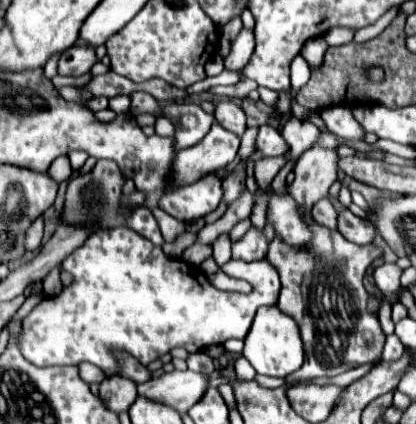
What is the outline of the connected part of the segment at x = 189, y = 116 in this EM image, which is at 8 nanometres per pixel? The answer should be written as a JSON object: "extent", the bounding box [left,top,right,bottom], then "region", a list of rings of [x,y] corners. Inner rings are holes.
{"extent":[162,104,214,150],"region":[[[170,104],[162,110],[164,116],[168,116],[176,124],[176,150],[194,146],[198,140],[202,140],[210,126],[214,124],[214,116],[206,114],[198,104]],[[184,114],[184,116],[180,116]],[[180,124],[180,130],[178,130]]]}

